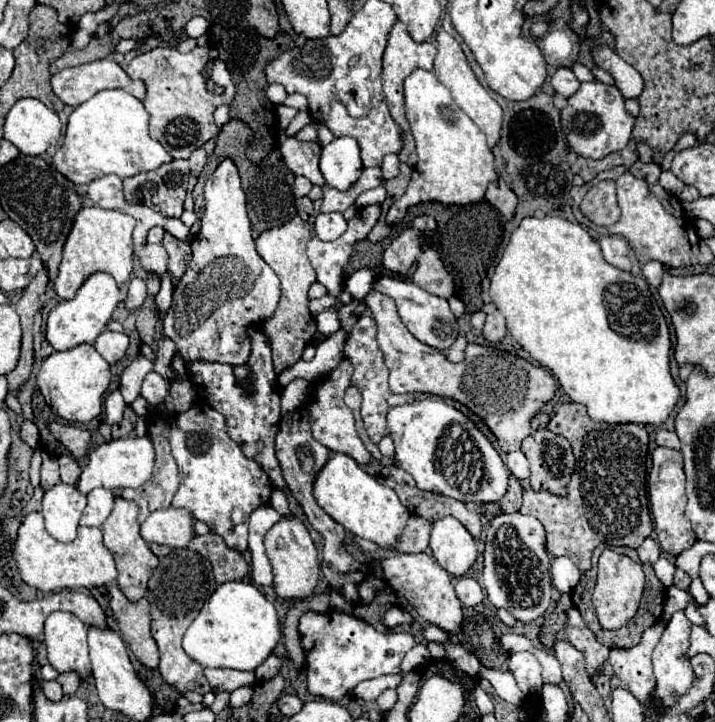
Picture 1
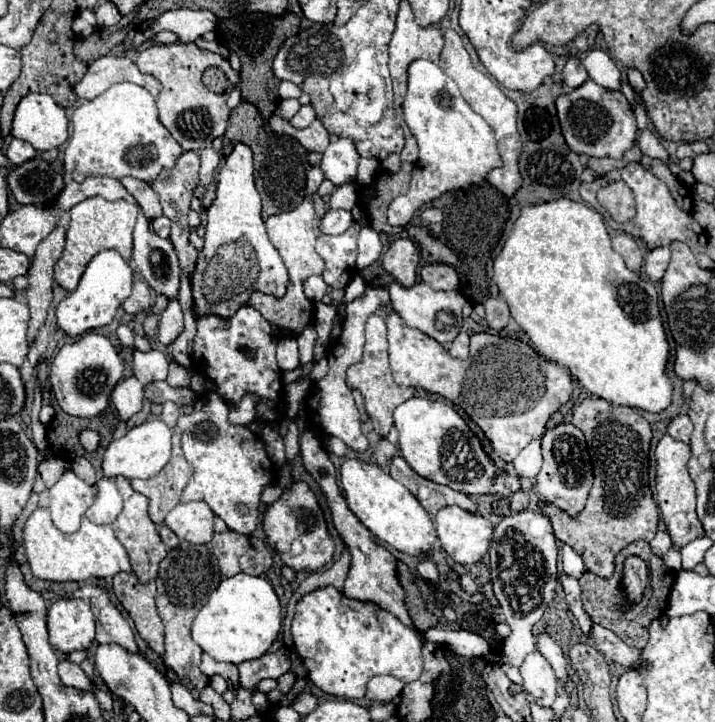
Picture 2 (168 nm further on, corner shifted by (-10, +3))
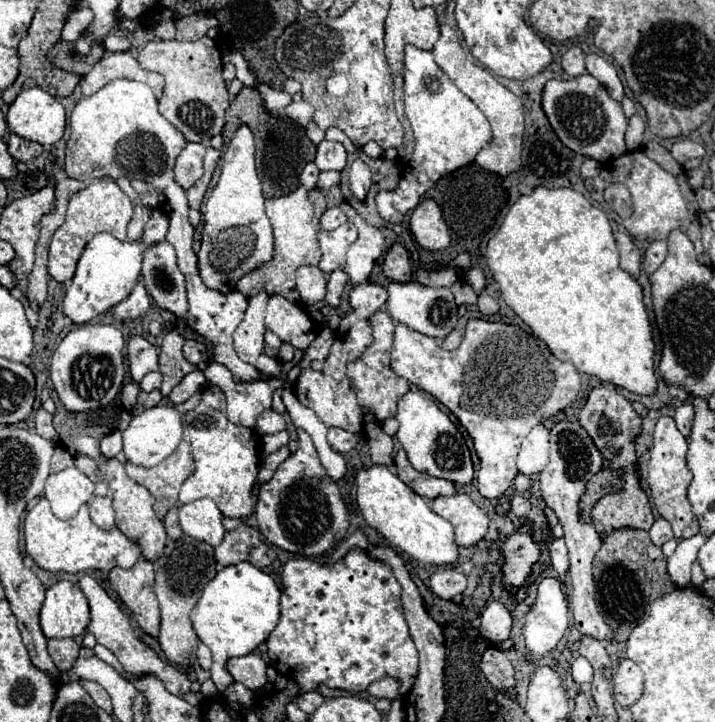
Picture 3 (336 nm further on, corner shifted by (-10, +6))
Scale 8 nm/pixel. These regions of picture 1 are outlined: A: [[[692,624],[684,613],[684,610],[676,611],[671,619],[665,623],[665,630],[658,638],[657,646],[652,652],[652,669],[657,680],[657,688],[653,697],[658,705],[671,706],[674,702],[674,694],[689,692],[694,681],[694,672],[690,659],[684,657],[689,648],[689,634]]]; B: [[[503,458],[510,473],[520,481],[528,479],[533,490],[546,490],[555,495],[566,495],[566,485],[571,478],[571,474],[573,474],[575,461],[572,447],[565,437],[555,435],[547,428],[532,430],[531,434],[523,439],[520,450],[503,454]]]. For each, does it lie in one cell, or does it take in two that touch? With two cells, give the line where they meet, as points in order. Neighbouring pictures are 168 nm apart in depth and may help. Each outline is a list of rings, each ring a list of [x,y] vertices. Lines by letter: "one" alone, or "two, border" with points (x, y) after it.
A: one
B: two, border (520, 449), (529, 463), (528, 478)

